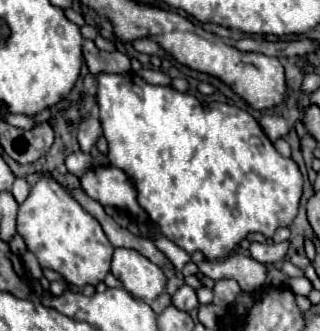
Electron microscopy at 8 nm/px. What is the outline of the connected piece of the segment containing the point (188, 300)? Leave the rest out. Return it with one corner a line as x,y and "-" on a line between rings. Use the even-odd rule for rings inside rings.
183,284
183,286
171,296
171,304
177,306
177,310
191,312
191,310
199,304
199,300
197,300
197,296
195,296
195,290

